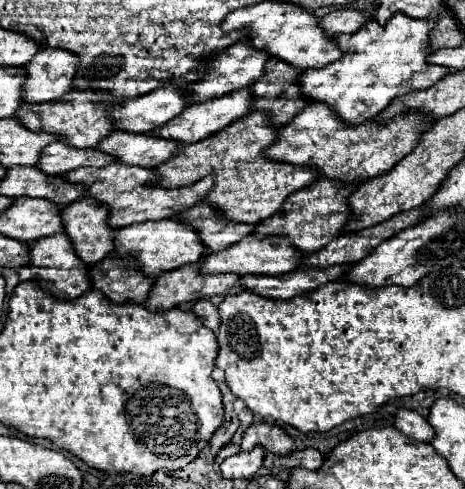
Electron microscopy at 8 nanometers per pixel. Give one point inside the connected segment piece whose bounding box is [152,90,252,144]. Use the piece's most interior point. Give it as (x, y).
(203, 119)

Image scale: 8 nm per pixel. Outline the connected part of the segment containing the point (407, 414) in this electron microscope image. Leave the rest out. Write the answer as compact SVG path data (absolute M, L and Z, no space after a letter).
M398 410L396 418L394 418L394 426L408 438L412 440L420 440L420 442L430 442L434 438L434 430L430 428L428 420L424 416L420 416L414 410Z

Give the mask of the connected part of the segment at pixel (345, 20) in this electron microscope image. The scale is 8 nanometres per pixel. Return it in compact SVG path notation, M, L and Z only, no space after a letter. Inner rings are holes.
M338 8L332 10L330 14L326 14L320 20L320 28L328 34L354 34L362 24L366 22L364 14L360 10L352 10L352 8Z

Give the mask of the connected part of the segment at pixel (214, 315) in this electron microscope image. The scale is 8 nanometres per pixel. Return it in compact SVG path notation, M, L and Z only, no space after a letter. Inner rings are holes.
M198 300L196 304L194 304L194 314L200 318L200 322L204 324L204 326L208 326L210 330L218 330L218 326L220 326L220 316L218 316L218 308L212 304L212 302L208 302L208 300Z

